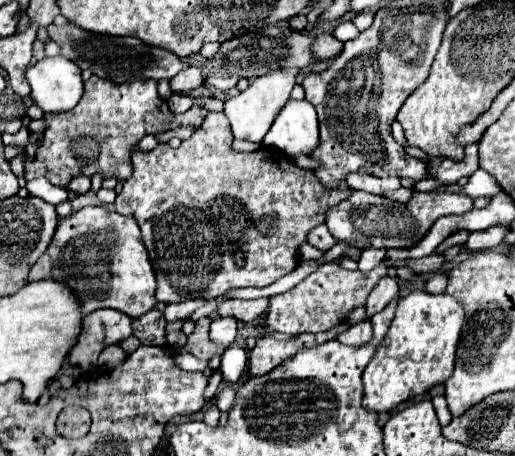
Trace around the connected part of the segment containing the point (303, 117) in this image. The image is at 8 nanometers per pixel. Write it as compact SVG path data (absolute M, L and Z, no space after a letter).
M289 100L263 138L263 144L277 148L291 158L313 154L313 148L319 144L315 108L305 100Z

